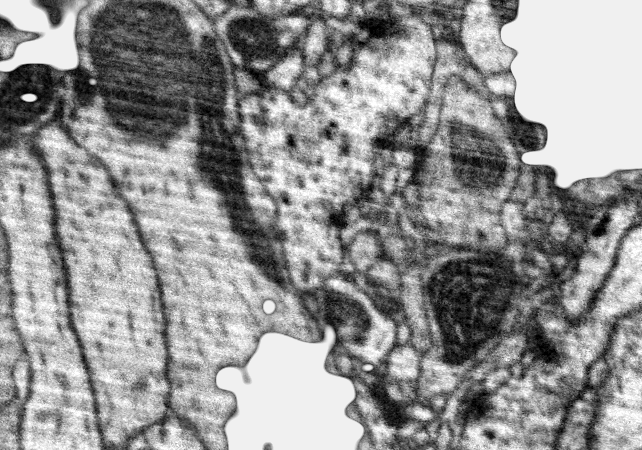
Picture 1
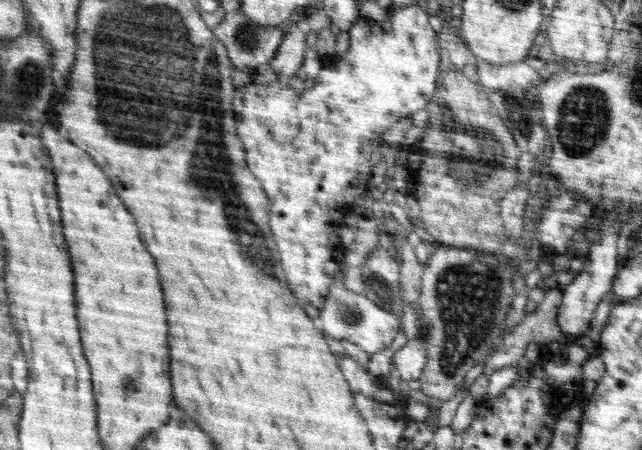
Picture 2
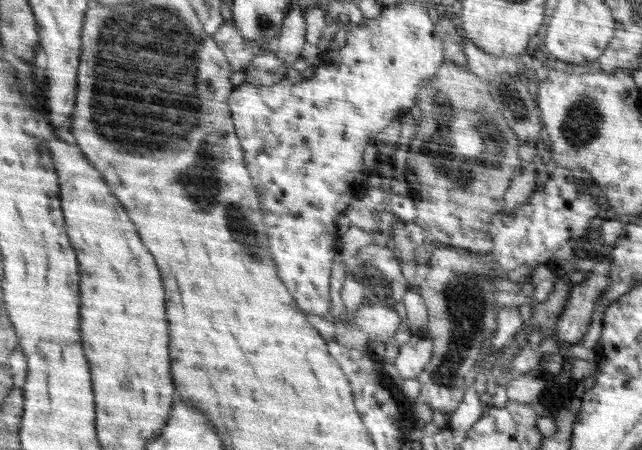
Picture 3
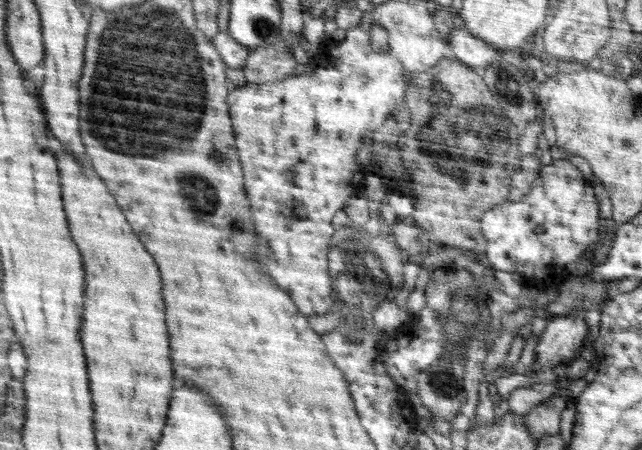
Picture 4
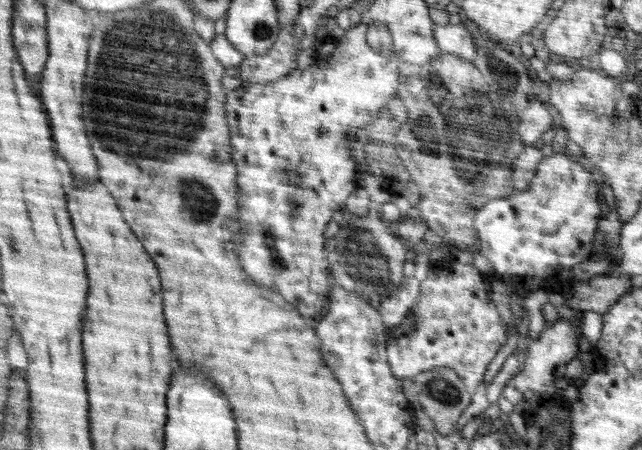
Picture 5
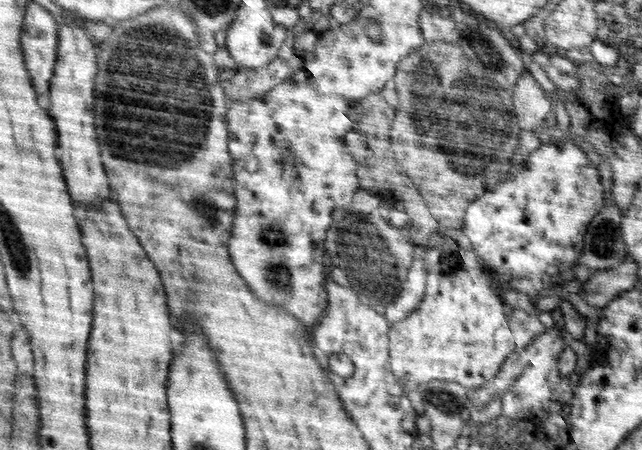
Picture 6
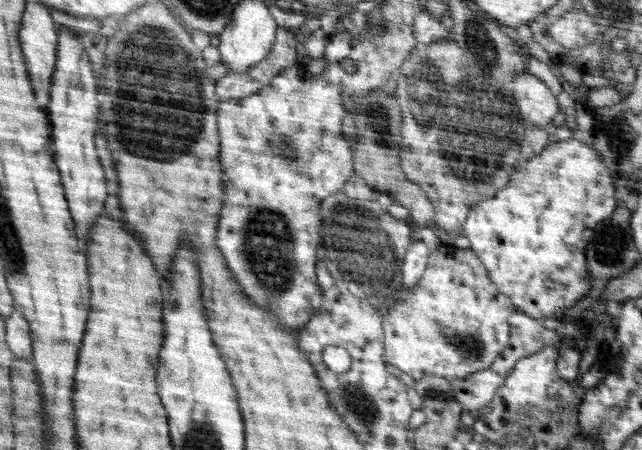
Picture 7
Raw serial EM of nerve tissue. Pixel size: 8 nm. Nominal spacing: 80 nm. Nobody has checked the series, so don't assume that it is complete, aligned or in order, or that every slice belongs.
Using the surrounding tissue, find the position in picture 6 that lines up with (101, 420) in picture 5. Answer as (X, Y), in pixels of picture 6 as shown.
(105, 426)

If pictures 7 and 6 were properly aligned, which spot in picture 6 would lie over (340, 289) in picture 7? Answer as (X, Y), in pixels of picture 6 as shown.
(344, 295)

